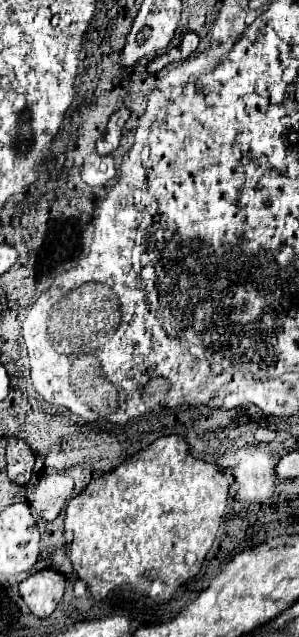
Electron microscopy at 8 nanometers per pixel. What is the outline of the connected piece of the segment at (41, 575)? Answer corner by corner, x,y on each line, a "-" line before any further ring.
44,568
34,572
20,584
20,596
24,598
34,616
44,618
56,610
64,594
64,584
66,584
64,574
52,568

